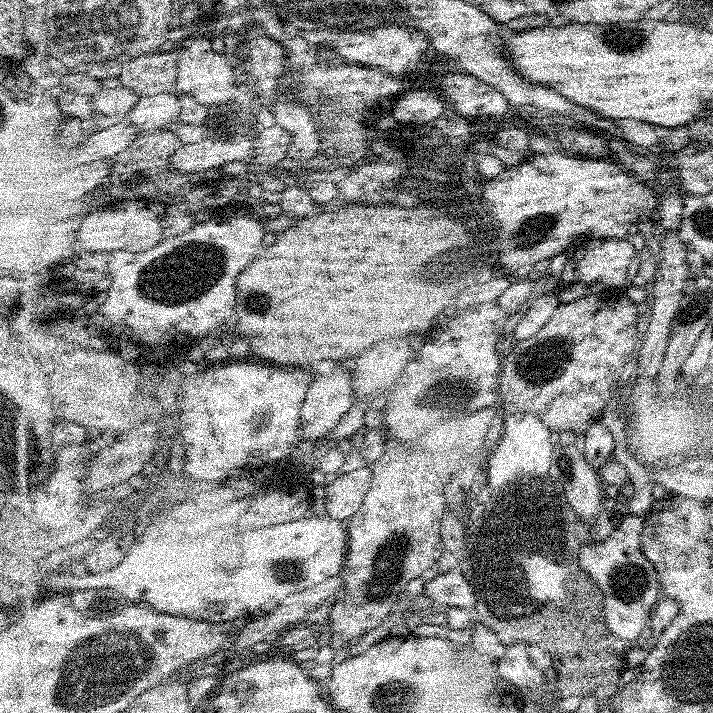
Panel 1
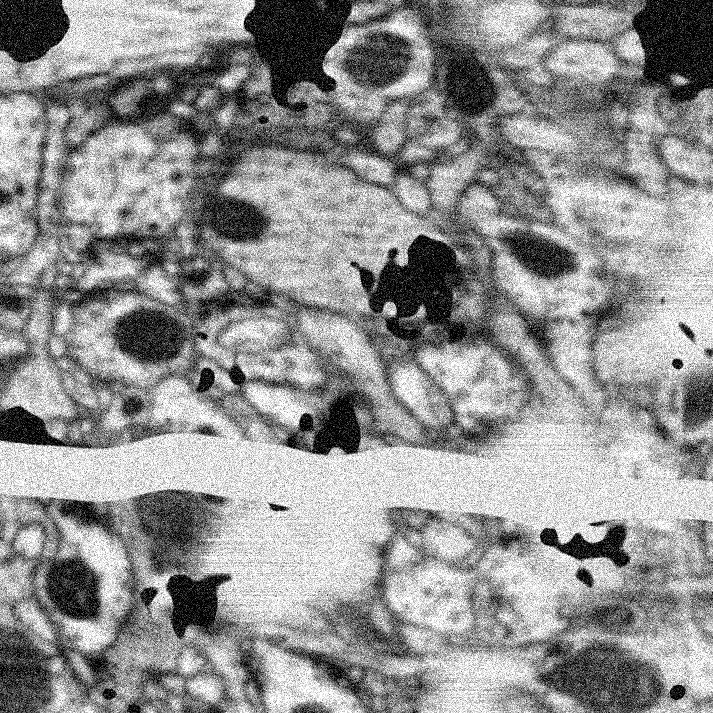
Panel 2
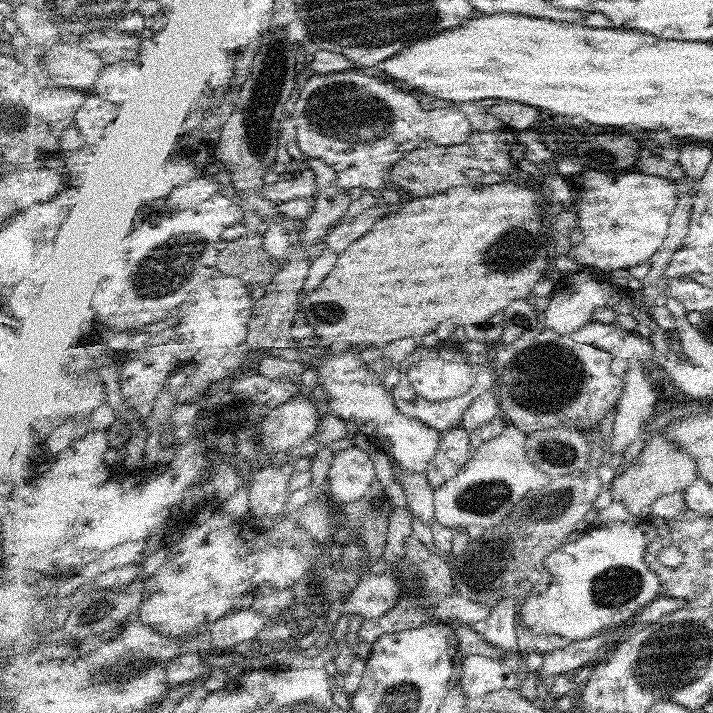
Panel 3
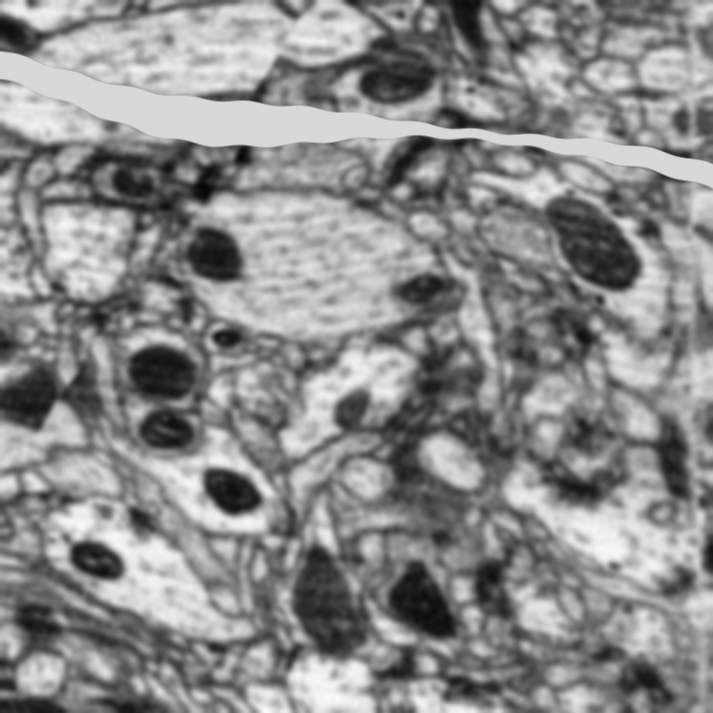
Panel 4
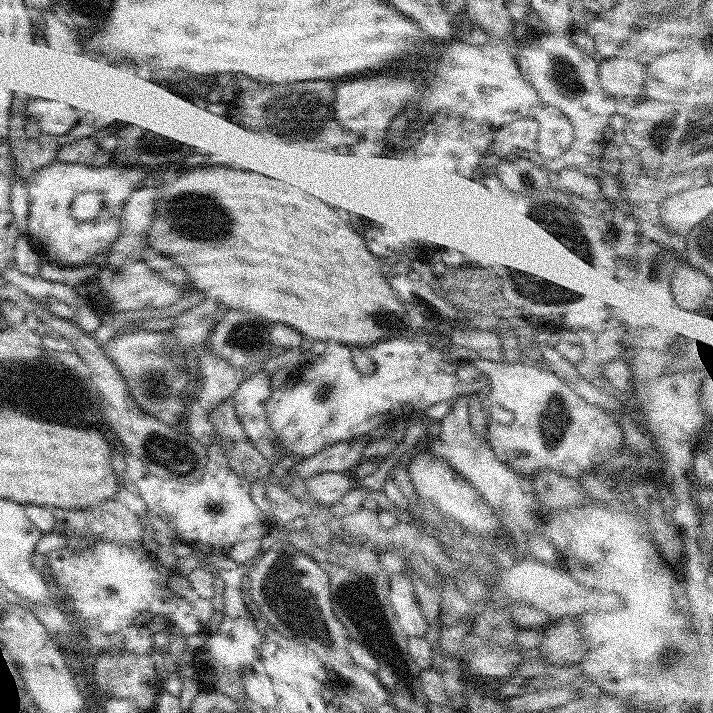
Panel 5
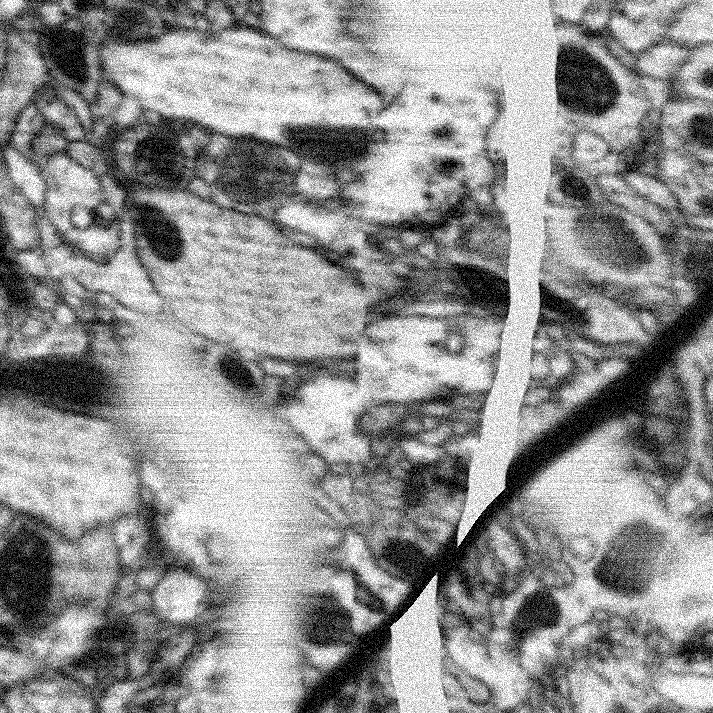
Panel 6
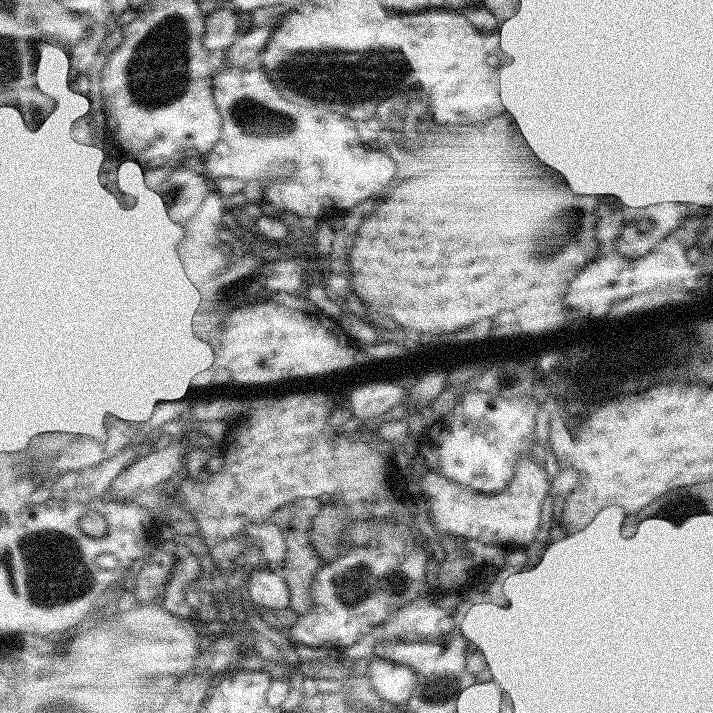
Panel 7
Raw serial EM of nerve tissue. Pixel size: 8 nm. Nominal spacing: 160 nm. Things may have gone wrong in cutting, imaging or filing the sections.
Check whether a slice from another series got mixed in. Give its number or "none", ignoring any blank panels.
none

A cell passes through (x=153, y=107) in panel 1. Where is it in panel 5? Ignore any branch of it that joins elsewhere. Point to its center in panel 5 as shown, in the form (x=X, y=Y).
(x=620, y=77)

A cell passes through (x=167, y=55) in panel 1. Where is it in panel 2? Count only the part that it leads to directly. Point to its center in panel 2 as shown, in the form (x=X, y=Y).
(x=597, y=22)

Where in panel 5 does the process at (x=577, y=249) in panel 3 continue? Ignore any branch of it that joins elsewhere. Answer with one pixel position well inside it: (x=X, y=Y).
(x=53, y=187)

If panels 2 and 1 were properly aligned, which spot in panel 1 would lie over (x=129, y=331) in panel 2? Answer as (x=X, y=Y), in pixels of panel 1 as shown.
(x=565, y=350)

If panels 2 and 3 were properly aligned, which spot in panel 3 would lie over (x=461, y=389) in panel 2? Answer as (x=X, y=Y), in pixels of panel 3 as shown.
(x=268, y=400)

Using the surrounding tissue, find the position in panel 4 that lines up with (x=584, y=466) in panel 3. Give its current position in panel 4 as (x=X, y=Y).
(x=130, y=451)

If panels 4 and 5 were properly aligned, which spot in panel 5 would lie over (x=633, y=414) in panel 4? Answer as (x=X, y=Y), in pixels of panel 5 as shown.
(x=602, y=402)

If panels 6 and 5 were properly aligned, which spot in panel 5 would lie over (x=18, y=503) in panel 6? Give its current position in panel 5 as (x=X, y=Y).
(x=46, y=497)

